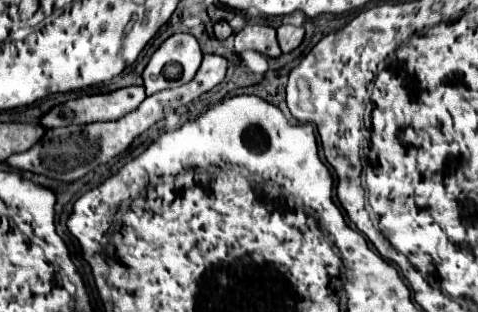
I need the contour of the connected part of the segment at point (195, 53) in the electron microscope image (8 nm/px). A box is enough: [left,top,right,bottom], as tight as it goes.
[143,33,203,95]

